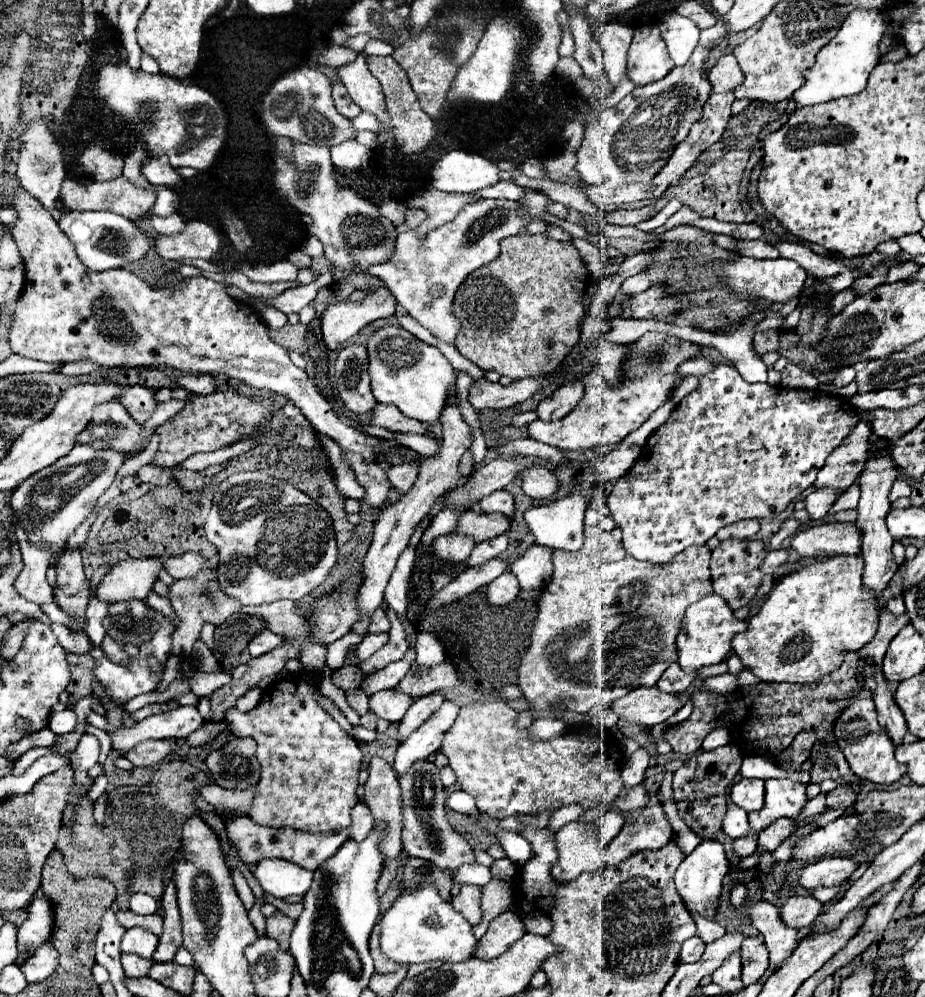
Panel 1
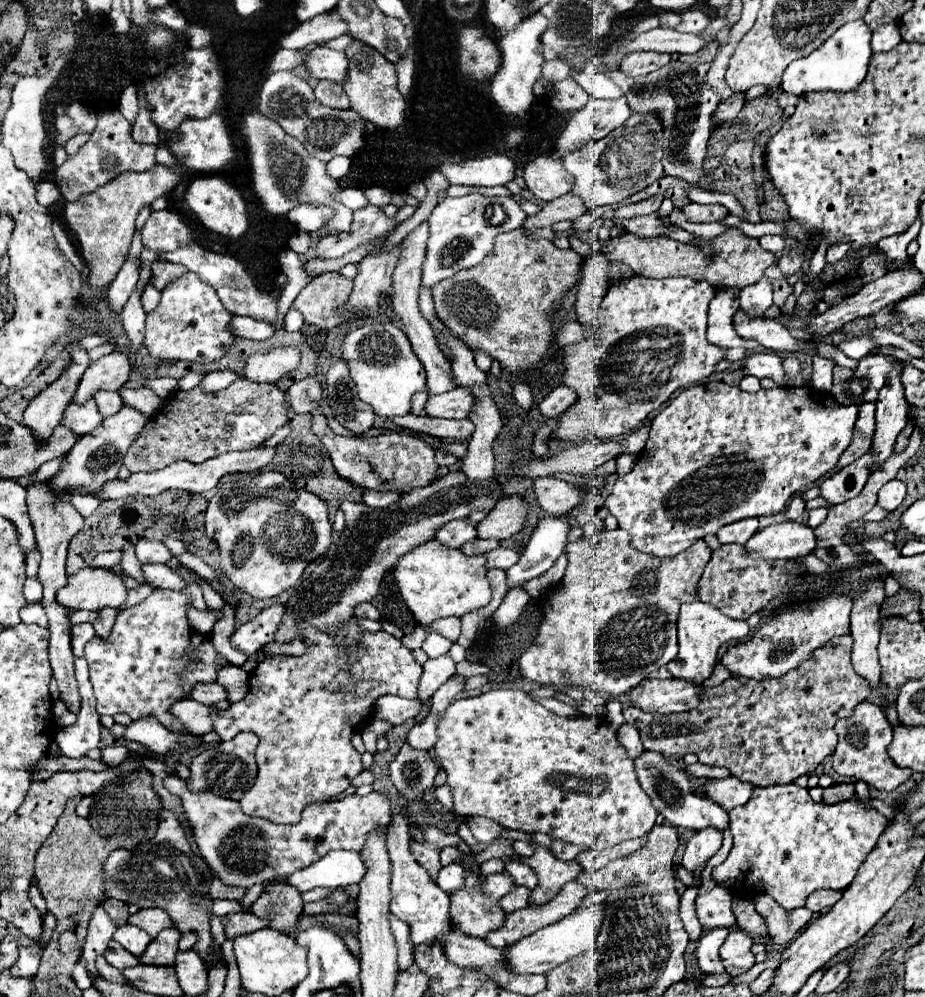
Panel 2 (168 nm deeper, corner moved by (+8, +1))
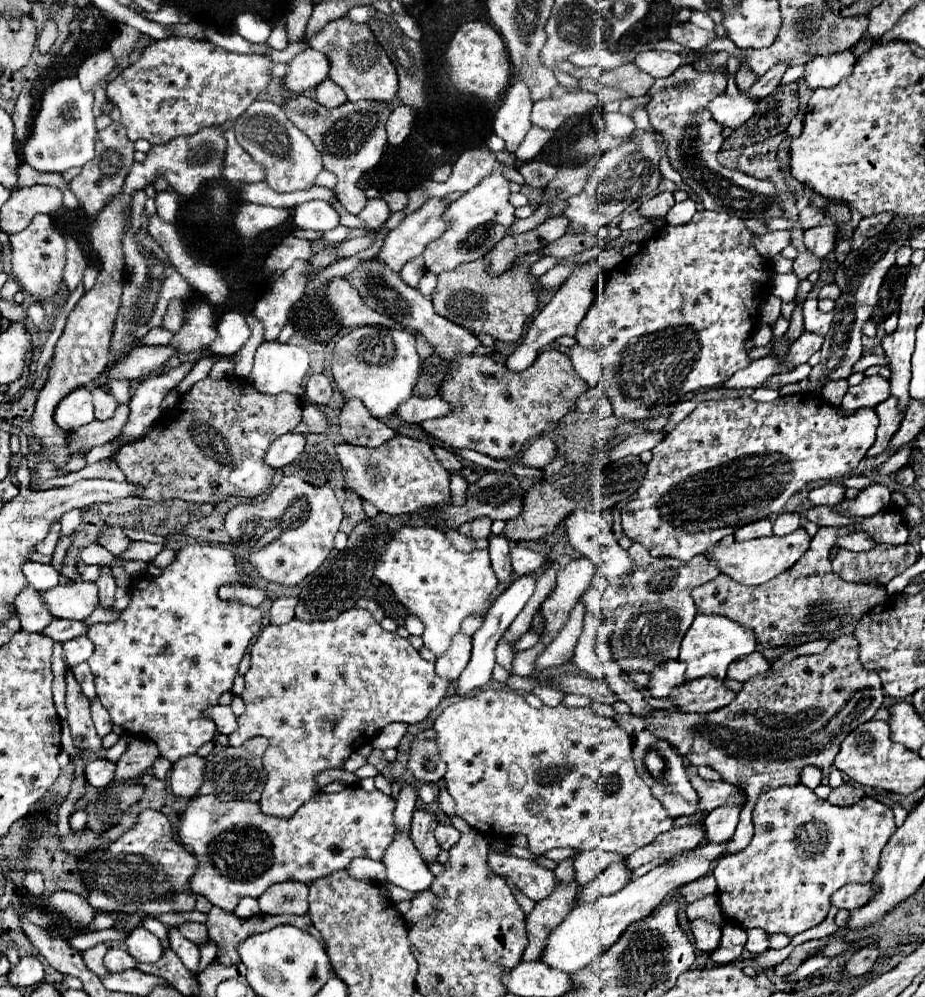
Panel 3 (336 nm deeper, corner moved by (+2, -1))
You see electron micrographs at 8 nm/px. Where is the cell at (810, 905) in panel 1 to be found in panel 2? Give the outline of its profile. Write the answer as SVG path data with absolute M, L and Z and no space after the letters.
M832 889L814 891L814 893L806 899L806 909L810 909L812 913L820 913L820 909L832 907L832 905L840 899L840 895L842 895L842 891L832 891Z

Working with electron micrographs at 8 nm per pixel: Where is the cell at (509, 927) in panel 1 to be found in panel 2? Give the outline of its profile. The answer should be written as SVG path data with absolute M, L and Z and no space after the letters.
M570 881L566 887L560 889L560 893L544 903L544 905L526 905L510 915L506 915L504 925L500 929L494 929L486 935L486 943L492 947L508 947L516 939L522 939L546 925L552 925L566 915L570 915L582 897L588 895L588 889L576 881Z

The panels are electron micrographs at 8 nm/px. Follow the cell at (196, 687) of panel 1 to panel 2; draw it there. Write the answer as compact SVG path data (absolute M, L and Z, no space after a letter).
M196 683L190 691L190 697L198 703L204 705L214 705L218 701L226 701L228 699L228 691L220 685L220 683Z

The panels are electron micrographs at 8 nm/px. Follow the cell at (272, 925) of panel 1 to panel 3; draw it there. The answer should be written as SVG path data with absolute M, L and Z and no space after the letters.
M282 883L272 885L258 899L260 911L266 915L306 915L308 913L308 885Z

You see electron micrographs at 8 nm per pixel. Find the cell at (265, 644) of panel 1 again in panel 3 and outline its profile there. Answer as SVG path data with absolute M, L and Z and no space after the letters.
M278 597L278 599L274 599L272 609L270 609L270 623L272 625L282 625L282 623L290 621L294 617L296 603L298 603L296 597Z

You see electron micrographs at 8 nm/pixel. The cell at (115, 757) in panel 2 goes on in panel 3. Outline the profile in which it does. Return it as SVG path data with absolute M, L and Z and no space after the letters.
M92 759L86 765L86 783L92 787L106 787L114 779L116 763L110 763L106 759Z

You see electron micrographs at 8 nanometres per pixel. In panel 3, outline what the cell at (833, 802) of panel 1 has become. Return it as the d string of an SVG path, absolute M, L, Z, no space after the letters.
M844 783L844 785L836 787L836 789L832 789L828 801L830 801L832 805L854 805L854 803L860 801L862 797L864 797L864 787Z

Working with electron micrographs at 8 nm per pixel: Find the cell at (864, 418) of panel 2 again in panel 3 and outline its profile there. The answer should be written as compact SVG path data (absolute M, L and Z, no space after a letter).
M888 397L886 401L882 401L876 407L876 413L880 417L880 427L878 427L876 443L868 449L868 457L874 457L874 455L880 455L880 453L886 451L888 441L900 429L900 423L902 423L902 419L906 415L906 409L898 407L898 399L896 397Z

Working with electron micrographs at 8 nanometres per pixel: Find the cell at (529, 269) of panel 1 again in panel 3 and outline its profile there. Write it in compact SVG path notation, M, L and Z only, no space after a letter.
M478 259L474 263L462 263L452 271L438 275L438 285L432 293L432 303L436 313L466 327L472 333L488 333L494 339L516 343L526 331L528 317L534 315L538 299L534 289L538 289L538 279L530 275L530 267L514 265L502 277L486 277L486 261Z

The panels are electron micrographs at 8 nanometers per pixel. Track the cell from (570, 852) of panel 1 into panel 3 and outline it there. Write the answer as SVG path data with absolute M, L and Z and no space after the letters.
M572 881L570 885L558 883L554 893L546 897L544 901L536 903L534 911L526 917L526 931L528 931L528 947L522 955L522 961L540 961L550 929L556 929L564 917L570 913L570 909L576 903L578 885Z

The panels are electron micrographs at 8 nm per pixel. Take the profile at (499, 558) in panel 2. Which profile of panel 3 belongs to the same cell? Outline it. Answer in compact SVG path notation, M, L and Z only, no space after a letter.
M512 545L510 557L512 557L512 567L514 567L514 571L518 575L532 573L532 571L540 569L546 563L546 557L544 555L538 555L536 551L526 549L526 547L520 547L520 545Z

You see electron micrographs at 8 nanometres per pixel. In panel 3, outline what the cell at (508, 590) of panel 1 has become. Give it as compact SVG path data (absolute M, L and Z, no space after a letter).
M492 535L488 537L488 551L492 559L492 569L498 577L498 581L506 581L512 573L510 565L510 541L504 535Z

